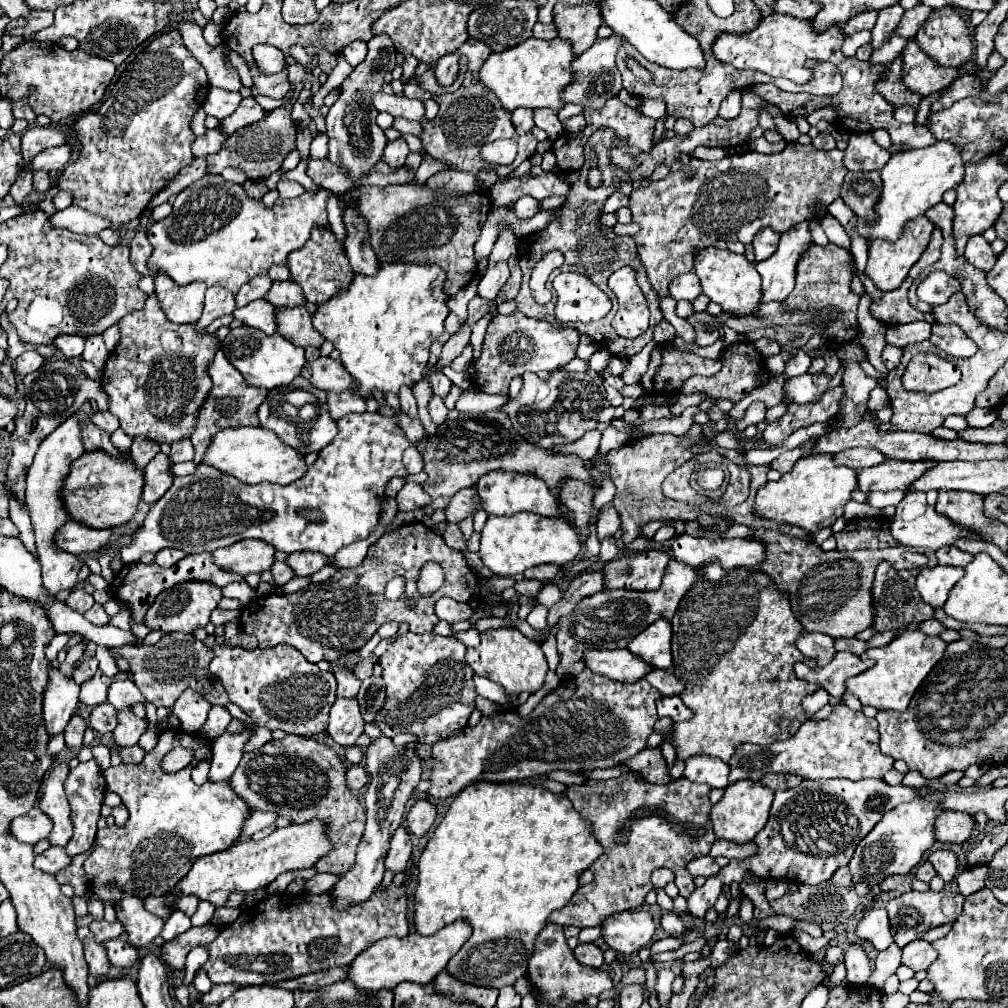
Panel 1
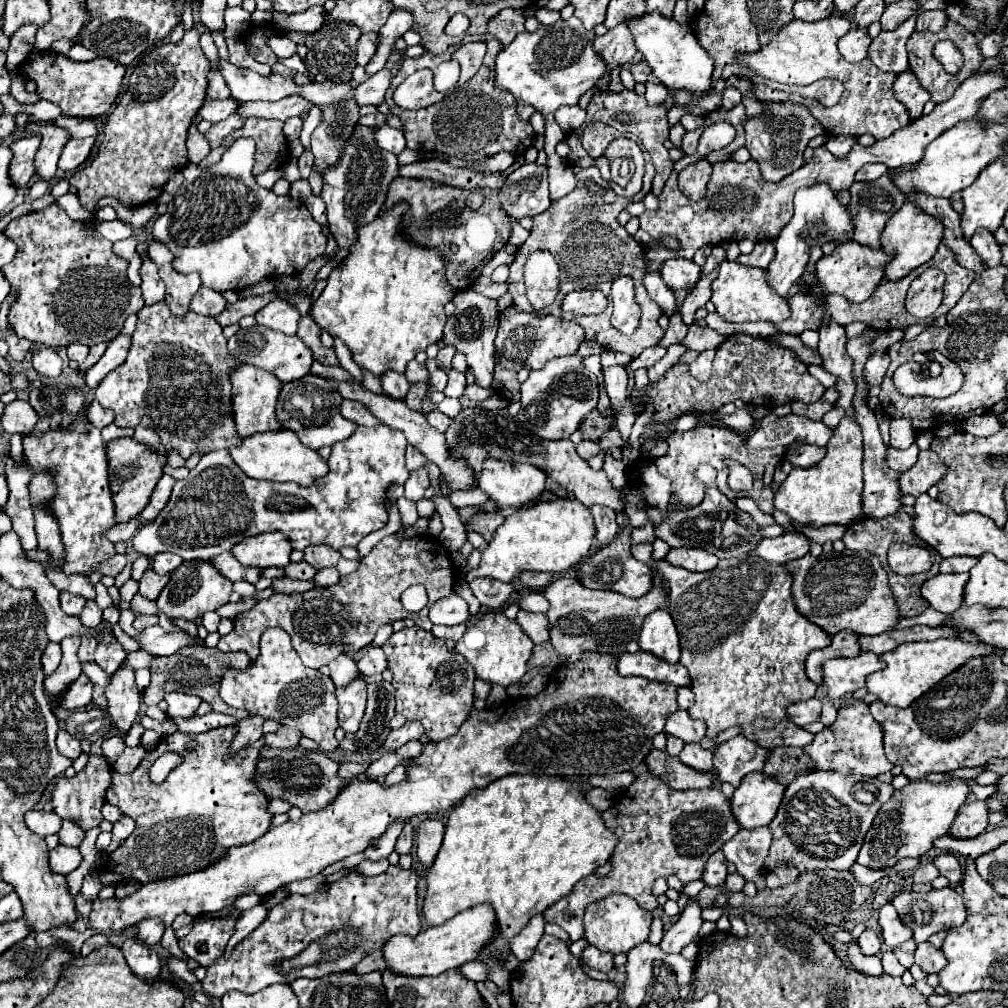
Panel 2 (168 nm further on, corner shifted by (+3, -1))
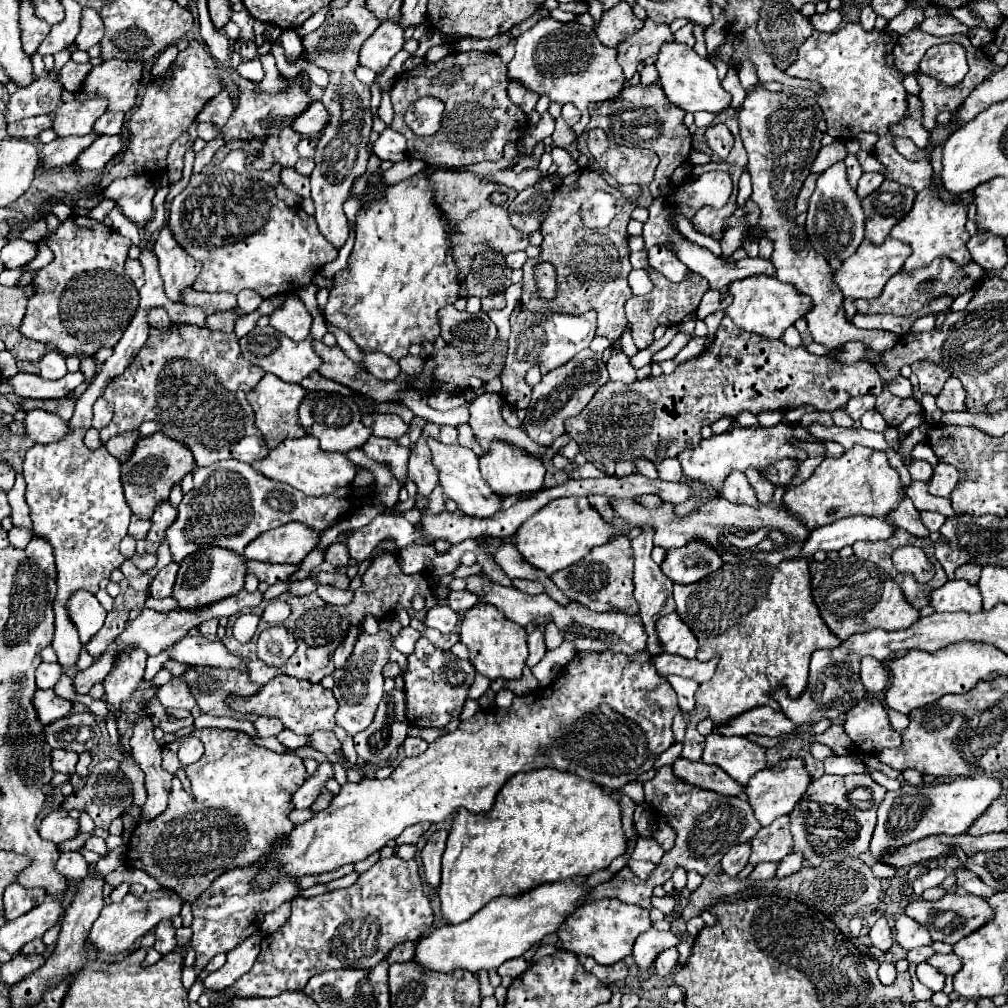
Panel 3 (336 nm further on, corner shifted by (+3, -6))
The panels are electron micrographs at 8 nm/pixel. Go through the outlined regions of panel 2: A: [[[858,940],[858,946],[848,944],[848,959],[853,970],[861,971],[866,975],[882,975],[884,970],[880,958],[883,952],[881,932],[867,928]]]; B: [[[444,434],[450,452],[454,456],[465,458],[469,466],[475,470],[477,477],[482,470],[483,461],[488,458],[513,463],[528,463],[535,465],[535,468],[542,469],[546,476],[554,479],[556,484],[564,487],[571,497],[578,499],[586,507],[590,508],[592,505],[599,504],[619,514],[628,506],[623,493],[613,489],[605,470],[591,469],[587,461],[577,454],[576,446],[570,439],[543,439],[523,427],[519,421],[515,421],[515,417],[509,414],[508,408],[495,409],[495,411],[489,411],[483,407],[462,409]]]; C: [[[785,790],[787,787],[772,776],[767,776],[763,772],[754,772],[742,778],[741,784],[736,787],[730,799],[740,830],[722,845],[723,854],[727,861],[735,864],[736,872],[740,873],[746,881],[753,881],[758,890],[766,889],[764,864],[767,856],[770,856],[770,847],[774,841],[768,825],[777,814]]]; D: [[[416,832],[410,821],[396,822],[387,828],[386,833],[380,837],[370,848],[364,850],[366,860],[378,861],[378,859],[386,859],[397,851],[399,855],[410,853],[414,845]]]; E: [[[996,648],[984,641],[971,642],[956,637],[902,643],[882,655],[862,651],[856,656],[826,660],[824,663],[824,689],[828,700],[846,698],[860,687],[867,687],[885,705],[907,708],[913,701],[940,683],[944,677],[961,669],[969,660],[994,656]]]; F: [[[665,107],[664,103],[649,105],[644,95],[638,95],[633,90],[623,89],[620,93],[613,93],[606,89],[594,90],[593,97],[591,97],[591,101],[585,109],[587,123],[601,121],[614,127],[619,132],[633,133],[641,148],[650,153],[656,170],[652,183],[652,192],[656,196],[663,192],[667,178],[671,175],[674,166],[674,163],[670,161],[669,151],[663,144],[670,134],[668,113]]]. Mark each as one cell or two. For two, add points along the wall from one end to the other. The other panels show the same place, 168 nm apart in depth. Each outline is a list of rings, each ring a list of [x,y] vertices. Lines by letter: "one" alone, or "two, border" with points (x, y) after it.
A: two, border (859, 946), (864, 954), (879, 955)
B: one
C: two, border (767, 826), (753, 828), (740, 828)
D: two, border (405, 822), (396, 838), (395, 849)
E: two, border (880, 655), (879, 657), (884, 665), (866, 678), (866, 686)
F: one

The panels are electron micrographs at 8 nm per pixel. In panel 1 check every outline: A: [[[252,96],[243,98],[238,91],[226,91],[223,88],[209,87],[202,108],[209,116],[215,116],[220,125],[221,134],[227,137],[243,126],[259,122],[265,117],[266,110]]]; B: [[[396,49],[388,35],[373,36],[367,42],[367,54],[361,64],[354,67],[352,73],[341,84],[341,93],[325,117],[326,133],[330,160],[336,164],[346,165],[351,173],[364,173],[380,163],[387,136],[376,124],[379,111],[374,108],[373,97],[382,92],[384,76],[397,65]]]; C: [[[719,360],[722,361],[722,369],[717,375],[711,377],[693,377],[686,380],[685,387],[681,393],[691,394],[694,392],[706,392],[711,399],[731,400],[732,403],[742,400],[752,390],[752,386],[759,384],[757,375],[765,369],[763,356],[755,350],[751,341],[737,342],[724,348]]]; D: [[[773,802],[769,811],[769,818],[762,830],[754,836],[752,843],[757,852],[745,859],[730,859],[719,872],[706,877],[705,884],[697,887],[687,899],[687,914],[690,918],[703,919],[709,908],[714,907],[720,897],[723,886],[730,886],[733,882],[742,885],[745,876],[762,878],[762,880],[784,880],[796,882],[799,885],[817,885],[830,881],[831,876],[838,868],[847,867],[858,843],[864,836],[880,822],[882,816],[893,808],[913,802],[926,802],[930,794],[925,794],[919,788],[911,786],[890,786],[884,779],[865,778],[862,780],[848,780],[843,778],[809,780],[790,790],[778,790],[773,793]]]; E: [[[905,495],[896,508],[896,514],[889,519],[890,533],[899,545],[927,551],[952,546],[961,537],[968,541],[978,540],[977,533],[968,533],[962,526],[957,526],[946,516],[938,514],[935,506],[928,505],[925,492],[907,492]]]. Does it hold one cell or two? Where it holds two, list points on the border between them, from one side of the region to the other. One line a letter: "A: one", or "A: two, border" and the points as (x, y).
A: two, border (242, 97), (235, 110), (219, 120)
B: one
C: one
D: one
E: one

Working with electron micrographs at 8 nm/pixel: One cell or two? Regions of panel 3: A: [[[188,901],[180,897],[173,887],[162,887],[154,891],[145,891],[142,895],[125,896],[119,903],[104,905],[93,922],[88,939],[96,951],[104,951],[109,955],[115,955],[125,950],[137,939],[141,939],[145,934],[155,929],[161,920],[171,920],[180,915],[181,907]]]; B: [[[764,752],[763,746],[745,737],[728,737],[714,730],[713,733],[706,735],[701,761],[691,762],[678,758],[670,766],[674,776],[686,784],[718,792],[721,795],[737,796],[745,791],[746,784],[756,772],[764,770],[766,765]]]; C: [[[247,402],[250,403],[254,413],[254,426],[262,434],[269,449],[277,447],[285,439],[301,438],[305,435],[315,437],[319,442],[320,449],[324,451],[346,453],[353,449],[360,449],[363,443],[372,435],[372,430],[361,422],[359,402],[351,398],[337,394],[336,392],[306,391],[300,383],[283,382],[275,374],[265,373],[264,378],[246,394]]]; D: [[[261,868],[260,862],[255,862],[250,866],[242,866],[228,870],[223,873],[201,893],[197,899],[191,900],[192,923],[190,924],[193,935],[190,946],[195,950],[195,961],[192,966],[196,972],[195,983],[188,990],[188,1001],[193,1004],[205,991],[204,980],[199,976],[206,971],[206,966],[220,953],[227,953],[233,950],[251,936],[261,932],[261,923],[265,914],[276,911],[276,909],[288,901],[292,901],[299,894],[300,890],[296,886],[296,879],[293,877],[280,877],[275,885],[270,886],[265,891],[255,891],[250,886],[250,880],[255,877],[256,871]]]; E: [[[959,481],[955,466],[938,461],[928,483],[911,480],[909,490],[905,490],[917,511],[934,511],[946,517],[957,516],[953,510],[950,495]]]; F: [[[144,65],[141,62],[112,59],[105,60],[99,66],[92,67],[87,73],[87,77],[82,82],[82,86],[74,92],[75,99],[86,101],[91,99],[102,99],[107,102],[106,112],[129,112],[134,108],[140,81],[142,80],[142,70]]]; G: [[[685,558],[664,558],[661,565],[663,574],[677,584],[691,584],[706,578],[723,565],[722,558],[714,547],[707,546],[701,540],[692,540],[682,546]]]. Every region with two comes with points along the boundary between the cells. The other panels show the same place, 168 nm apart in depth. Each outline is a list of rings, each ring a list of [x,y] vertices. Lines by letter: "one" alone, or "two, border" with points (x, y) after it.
A: one
B: two, border (701, 761), (718, 765), (744, 787)
C: two, border (306, 391), (298, 403), (296, 414), (297, 422), (306, 434)
D: one
E: two, border (927, 483), (929, 493), (949, 498)
F: one
G: one

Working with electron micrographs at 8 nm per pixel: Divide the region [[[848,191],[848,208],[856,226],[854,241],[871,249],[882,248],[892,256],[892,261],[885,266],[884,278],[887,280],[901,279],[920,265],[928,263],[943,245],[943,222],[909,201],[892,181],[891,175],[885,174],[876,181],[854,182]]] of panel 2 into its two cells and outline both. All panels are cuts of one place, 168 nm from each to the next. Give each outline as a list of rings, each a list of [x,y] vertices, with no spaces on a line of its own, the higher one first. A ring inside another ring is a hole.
[[[889,174],[879,177],[876,181],[854,182],[848,191],[850,192],[848,208],[854,217],[856,226],[854,241],[867,245],[871,249],[881,248],[881,235],[887,221],[903,208],[908,197],[898,189]]]
[[[907,200],[885,225],[881,235],[881,248],[892,256],[885,266],[884,278],[890,281],[901,279],[920,265],[928,263],[942,246],[944,234],[943,222],[938,217],[928,215],[914,202]]]

